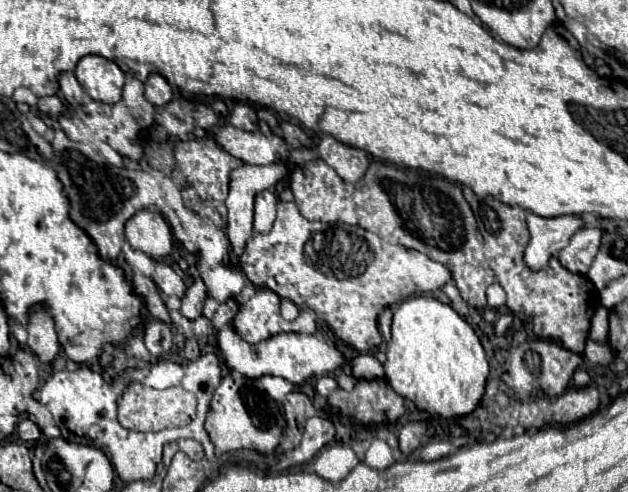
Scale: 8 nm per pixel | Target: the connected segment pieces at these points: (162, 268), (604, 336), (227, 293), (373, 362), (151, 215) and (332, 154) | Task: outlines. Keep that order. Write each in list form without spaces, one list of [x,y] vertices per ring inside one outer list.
[[[156,262],[156,270],[152,274],[152,280],[156,282],[156,286],[160,288],[160,292],[164,292],[166,296],[176,296],[176,298],[184,298],[186,292],[186,284],[184,280],[164,262]]]
[[[598,308],[598,312],[594,314],[590,338],[594,342],[606,342],[608,340],[608,312],[606,312],[606,308]]]
[[[216,264],[214,268],[210,266],[198,266],[202,280],[206,282],[206,290],[208,296],[216,298],[218,302],[224,302],[228,298],[234,298],[236,294],[240,294],[242,286],[246,284],[246,276],[236,270],[236,268],[228,268],[224,264]]]
[[[358,354],[349,361],[356,378],[376,378],[384,376],[384,366],[372,354]]]
[[[140,210],[126,222],[126,242],[130,248],[144,252],[152,260],[162,260],[173,247],[171,229],[158,212]]]
[[[326,134],[320,136],[316,152],[336,172],[336,176],[340,176],[340,180],[348,182],[360,180],[370,164],[368,156],[362,150],[344,146]]]

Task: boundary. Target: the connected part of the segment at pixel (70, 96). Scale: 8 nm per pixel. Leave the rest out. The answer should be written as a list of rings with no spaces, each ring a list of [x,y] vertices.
[[[62,74],[60,76],[60,92],[64,94],[64,98],[72,104],[72,106],[80,106],[82,104],[82,88],[76,82],[74,74]]]

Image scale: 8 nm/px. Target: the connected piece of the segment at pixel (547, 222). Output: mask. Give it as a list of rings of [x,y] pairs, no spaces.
[[[528,212],[526,226],[530,242],[524,250],[524,262],[530,270],[542,270],[548,260],[568,244],[572,234],[584,228],[584,220],[580,216],[542,218]]]

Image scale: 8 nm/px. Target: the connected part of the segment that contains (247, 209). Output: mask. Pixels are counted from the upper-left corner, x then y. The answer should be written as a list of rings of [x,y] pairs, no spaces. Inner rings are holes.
[[[282,162],[268,164],[268,166],[250,166],[242,164],[236,170],[230,172],[230,184],[228,184],[228,196],[226,196],[226,208],[228,208],[228,226],[226,226],[226,236],[232,244],[232,252],[240,256],[244,252],[244,244],[252,236],[252,210],[254,210],[254,194],[260,190],[266,190],[268,186],[274,186],[286,178],[286,166]]]

